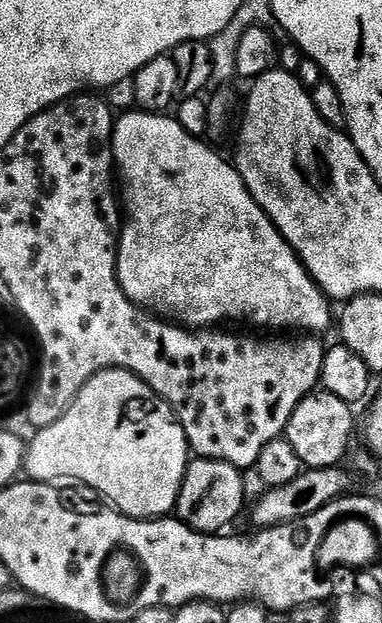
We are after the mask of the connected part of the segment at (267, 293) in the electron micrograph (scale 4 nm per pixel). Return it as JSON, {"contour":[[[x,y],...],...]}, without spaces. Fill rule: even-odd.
{"contour":[[[133,109],[121,114],[115,120],[112,128],[112,157],[115,170],[118,172],[119,182],[122,184],[122,199],[128,202],[128,211],[132,216],[125,218],[122,230],[118,235],[116,248],[116,276],[120,288],[126,293],[131,303],[144,308],[145,311],[181,327],[189,329],[212,329],[217,325],[224,325],[227,319],[245,319],[256,327],[301,327],[304,333],[320,333],[334,323],[334,307],[327,295],[308,275],[295,251],[290,244],[280,236],[280,231],[263,209],[254,201],[254,197],[246,189],[242,177],[236,172],[235,166],[228,163],[216,151],[211,151],[204,144],[203,138],[186,133],[182,125],[174,117],[164,113],[149,113]]]}

